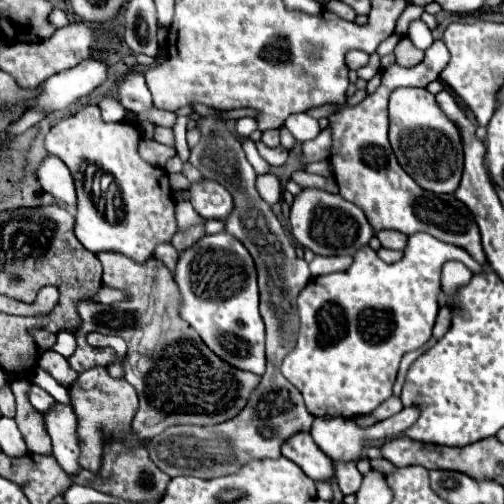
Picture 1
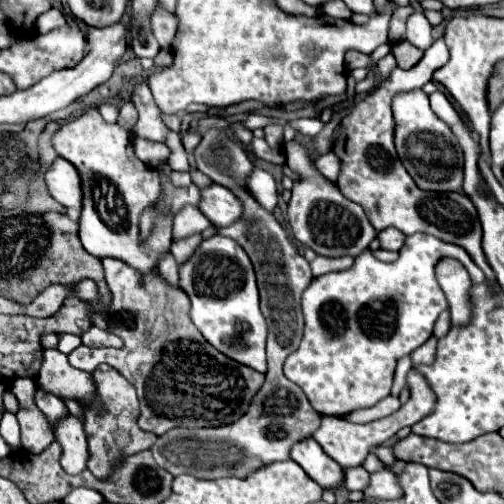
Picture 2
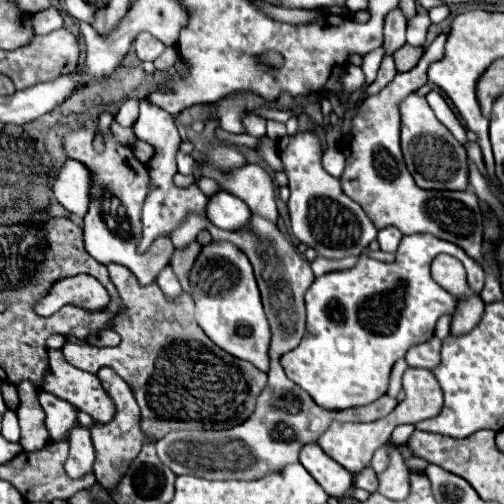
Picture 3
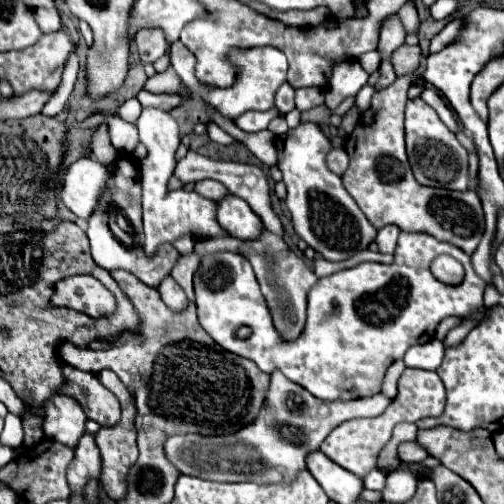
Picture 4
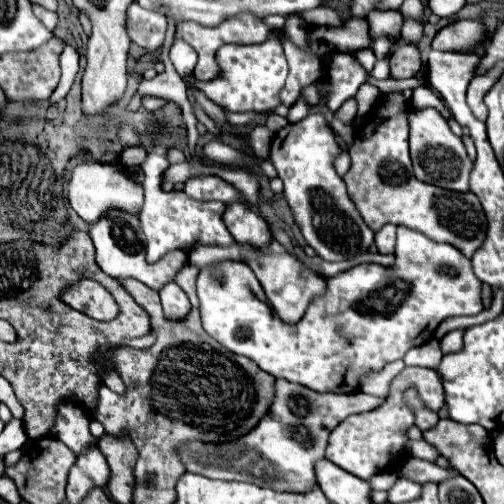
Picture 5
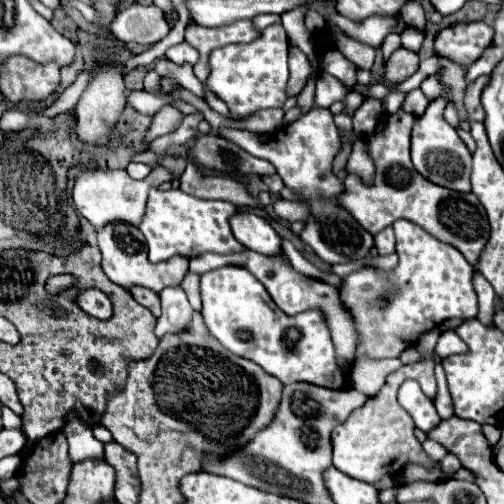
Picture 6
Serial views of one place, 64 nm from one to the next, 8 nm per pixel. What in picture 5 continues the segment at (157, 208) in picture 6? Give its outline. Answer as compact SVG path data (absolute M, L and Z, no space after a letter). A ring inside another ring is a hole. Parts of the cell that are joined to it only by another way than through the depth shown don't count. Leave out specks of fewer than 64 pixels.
M144 142L144 148L148 150L148 158L142 164L142 170L146 174L142 182L146 200L140 212L140 224L142 224L142 232L146 234L146 260L158 262L170 250L180 250L184 246L230 246L234 244L234 238L222 220L226 204L224 202L200 202L200 200L186 196L182 190L164 192L160 188L160 174L164 174L164 170L168 168L168 160L164 154L156 152L156 144Z

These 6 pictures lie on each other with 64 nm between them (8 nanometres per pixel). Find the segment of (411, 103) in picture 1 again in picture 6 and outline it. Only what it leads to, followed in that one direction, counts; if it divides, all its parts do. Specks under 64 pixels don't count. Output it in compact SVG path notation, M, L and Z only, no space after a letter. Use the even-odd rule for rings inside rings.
M440 96L430 102L426 112L416 120L412 130L412 162L414 168L428 178L430 182L456 190L456 192L470 192L470 168L472 168L472 154L466 144L460 140L456 130L444 120L444 108L448 104L448 96Z

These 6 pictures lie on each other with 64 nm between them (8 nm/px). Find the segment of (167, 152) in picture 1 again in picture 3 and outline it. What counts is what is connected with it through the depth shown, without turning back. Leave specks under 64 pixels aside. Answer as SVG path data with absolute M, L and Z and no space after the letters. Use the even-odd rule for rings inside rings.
M136 142L136 144L132 146L132 150L134 150L134 156L136 156L142 164L146 164L146 162L152 158L152 148L150 148L146 142Z

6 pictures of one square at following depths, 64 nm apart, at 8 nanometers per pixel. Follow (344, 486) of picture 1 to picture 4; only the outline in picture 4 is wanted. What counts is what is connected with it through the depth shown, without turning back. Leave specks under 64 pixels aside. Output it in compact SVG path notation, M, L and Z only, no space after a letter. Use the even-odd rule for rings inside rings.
M372 470L366 478L364 478L364 486L370 490L382 490L386 484L386 472L382 470Z

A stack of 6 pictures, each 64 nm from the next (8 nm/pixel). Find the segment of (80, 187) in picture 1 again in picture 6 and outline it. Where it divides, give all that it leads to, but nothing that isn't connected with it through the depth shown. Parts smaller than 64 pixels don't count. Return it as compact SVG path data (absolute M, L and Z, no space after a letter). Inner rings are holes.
M108 224L104 228L98 230L98 246L102 252L102 268L106 272L106 276L122 286L124 290L132 290L136 286L148 288L152 292L162 292L162 288L168 286L180 286L186 272L188 272L188 258L184 256L174 256L170 260L164 260L160 264L152 264L148 260L148 248L144 244L144 236L136 226L130 224Z

